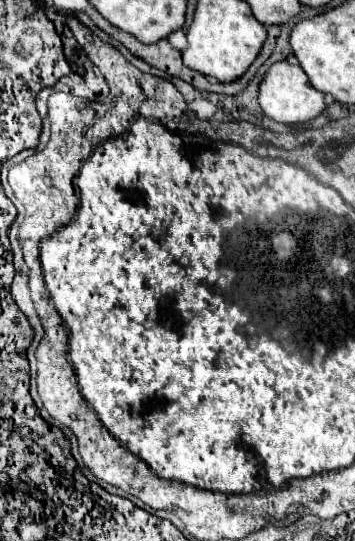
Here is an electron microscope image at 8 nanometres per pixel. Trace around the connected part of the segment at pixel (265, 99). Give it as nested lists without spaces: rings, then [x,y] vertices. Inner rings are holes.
[[[288,60],[274,62],[268,68],[268,72],[264,74],[260,88],[258,88],[258,104],[268,118],[282,122],[282,124],[298,124],[298,122],[312,120],[326,108],[324,94],[314,90],[308,82],[306,72],[300,66],[290,64]]]

